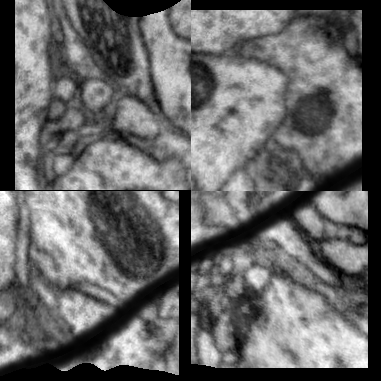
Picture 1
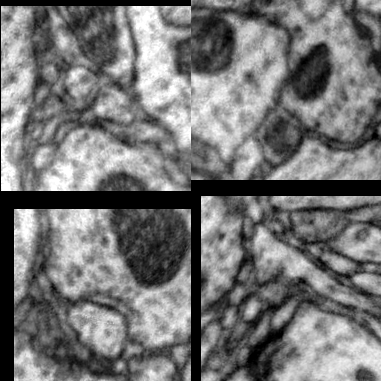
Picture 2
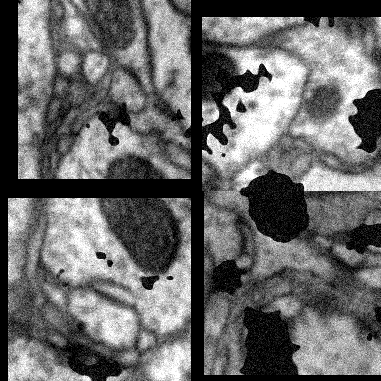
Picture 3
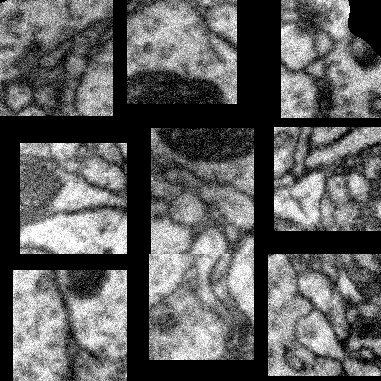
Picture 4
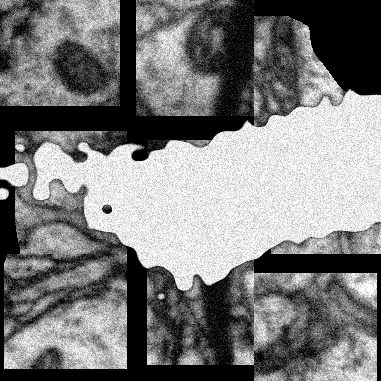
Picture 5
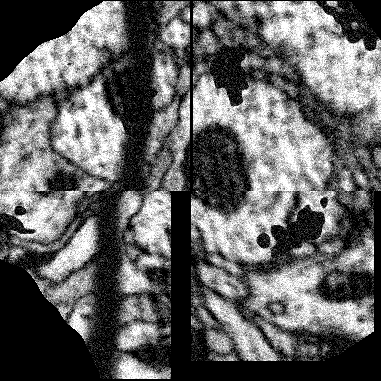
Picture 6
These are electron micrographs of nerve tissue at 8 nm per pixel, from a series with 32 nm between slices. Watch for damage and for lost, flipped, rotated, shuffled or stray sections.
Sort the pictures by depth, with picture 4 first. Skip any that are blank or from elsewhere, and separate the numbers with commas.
4, 6, 3, 1, 2, 5

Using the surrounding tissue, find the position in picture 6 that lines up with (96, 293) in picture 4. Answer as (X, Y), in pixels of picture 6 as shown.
(116, 111)

